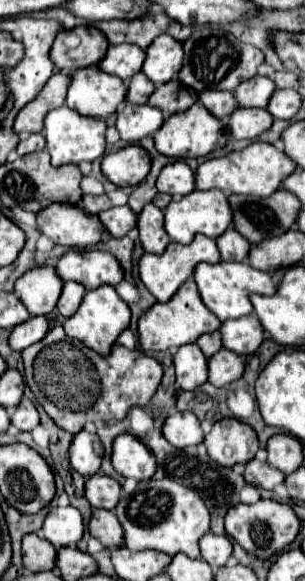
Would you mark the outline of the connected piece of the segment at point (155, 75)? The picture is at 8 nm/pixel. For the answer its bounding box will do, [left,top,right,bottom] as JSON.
[142,34,182,84]

